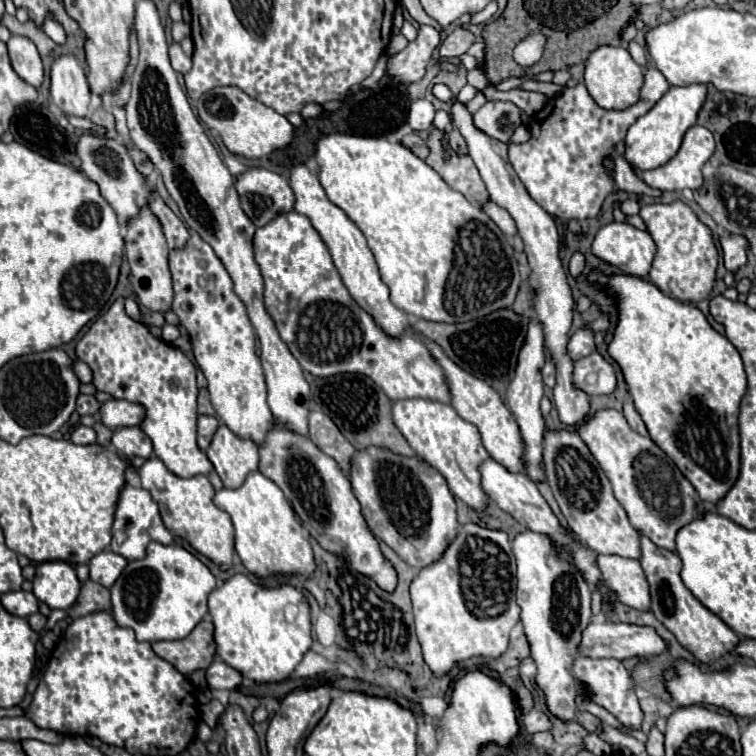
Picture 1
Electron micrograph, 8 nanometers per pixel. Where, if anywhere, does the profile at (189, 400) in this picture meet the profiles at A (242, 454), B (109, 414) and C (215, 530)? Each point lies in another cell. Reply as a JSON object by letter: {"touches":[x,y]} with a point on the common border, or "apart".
{"A":{"touches":[209,460]},"B":{"touches":[134,402]},"C":{"touches":[173,472]}}

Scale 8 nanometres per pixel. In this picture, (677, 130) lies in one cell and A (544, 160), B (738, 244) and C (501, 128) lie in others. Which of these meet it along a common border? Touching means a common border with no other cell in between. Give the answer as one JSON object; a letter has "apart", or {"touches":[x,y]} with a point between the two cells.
{"A":{"touches":[643,114]},"B":"apart","C":"apart"}

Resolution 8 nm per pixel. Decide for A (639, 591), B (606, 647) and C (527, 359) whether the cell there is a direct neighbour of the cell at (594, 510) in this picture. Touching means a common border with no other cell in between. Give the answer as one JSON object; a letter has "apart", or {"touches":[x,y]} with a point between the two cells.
{"A":{"touches":[619,556]},"B":"apart","C":{"touches":[542,445]}}

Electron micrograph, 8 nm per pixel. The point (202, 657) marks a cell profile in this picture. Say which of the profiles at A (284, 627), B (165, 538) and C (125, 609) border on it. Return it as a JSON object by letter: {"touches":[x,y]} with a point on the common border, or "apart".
{"A":{"touches":[213,633]},"B":"apart","C":{"touches":[184,636]}}

